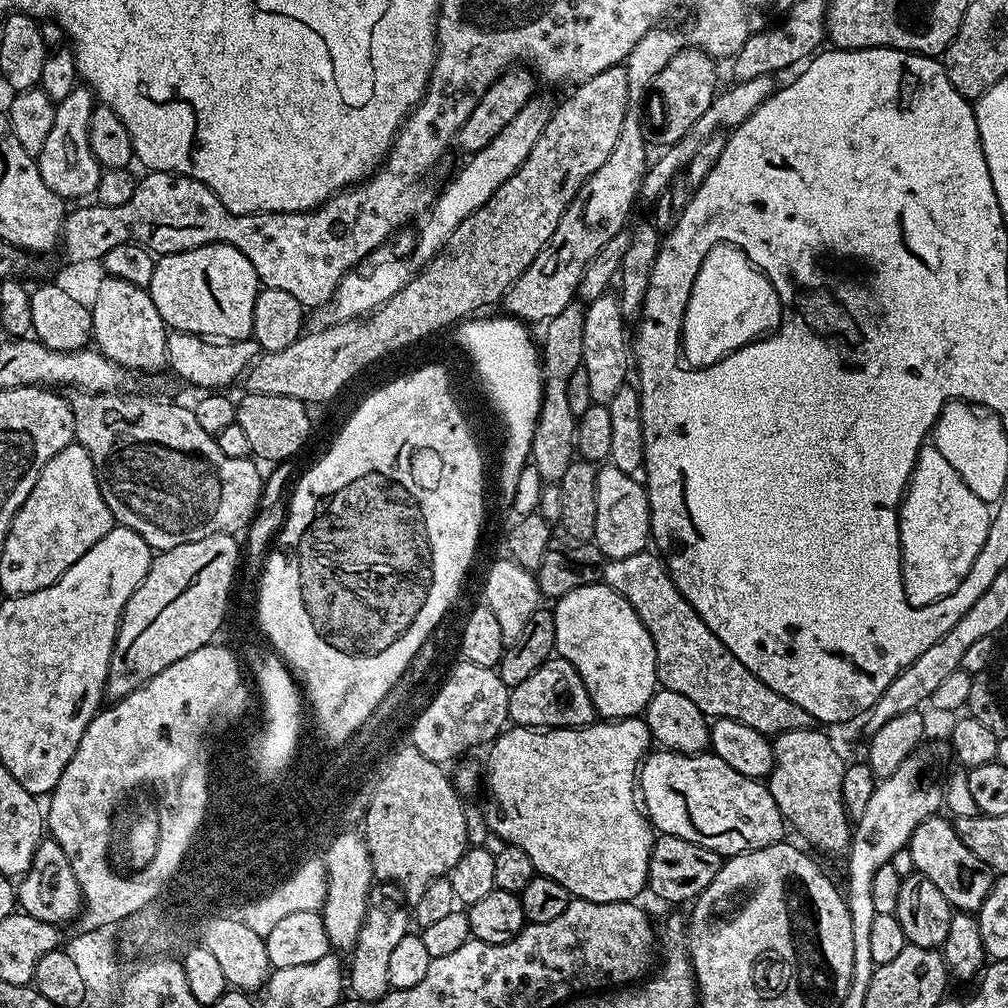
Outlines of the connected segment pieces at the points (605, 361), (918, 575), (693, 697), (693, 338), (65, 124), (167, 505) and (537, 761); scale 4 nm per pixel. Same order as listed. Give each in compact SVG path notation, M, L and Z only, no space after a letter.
M605 294L587 301L582 326L582 358L586 378L590 378L592 402L608 405L616 391L630 380L630 332L615 295Z
M925 444L916 456L911 478L898 509L899 537L901 548L901 587L910 605L929 605L950 594L970 570L978 551L989 533L991 524L989 503L982 501L962 480L960 474L948 463L933 444Z
M645 550L630 554L630 558L608 560L602 569L602 580L634 606L642 626L646 626L654 642L656 679L660 688L686 694L686 698L709 718L730 718L767 736L815 725L808 711L770 689L726 650L710 626L702 622L694 606L686 602L678 586L674 586L667 563L655 551Z
M734 242L715 244L706 254L690 290L682 333L683 363L691 369L709 368L722 362L731 352L747 349L753 342L781 327L780 312L782 316L782 305L770 278L766 278L766 274L750 262L744 249Z
M87 86L70 90L69 96L56 105L50 135L46 137L39 156L35 157L42 182L46 182L46 186L65 202L84 202L96 194L102 169L94 158L94 150L90 150L90 116L97 103L92 89Z
M77 391L76 397L71 397L70 403L72 406L72 413L74 414L74 426L76 427L76 434L74 437L75 443L83 446L86 451L90 454L90 458L94 462L94 470L96 471L96 479L100 482L100 493L102 498L106 502L106 506L112 512L112 519L119 527L129 528L137 532L142 539L147 542L149 548L153 550L163 550L165 548L173 548L174 546L182 546L186 542L198 542L202 538L210 538L214 534L236 534L239 533L239 528L242 530L247 529L252 524L254 517L257 515L258 509L261 507L261 487L262 487L262 473L256 469L257 461L252 458L226 458L226 454L222 454L222 450L218 450L218 442L214 436L206 434L206 430L202 430L202 426L198 426L198 418L196 417L195 411L191 407L183 408L180 404L167 404L164 400L151 400L148 396L124 396L123 391L118 392L82 392Z
M628 716L624 720L593 722L585 728L522 728L509 727L491 741L488 752L488 768L486 764L486 780L488 776L488 796L492 799L492 809L488 812L487 831L501 837L508 844L518 846L530 854L530 862L534 862L537 873L546 878L554 878L554 882L562 882L566 886L569 897L590 902L632 902L636 895L645 891L648 882L648 867L652 853L654 829L644 815L638 803L638 773L644 757L653 747L652 732L648 723L640 716Z

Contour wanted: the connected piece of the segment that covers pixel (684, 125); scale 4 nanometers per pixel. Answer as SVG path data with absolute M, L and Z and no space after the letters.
M683 48L658 74L654 83L654 92L660 95L664 103L664 129L660 132L661 145L667 146L679 142L685 134L710 110L710 102L718 95L716 88L717 61L702 49Z

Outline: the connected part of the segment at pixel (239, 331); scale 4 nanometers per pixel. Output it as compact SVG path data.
M207 244L194 250L161 256L147 289L165 325L205 338L247 340L254 326L254 302L262 285L246 254L234 246Z

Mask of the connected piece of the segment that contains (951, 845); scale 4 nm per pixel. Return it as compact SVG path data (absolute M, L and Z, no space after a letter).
M943 815L928 816L912 831L908 839L908 849L914 858L914 866L919 875L930 878L938 890L948 899L953 909L961 912L979 913L986 894L990 894L994 873L958 838L951 819L943 820Z

